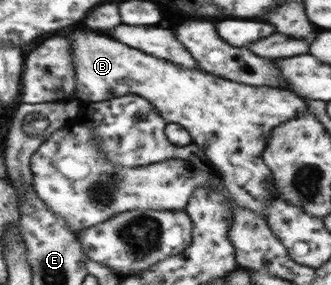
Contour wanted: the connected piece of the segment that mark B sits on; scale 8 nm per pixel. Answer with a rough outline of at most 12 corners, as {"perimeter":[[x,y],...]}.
{"perimeter":[[76,31],[75,99],[136,94],[186,129],[235,204],[266,219],[263,153],[307,112]]}

